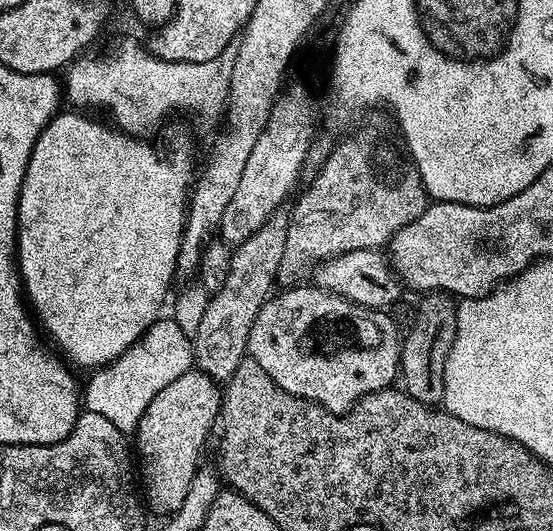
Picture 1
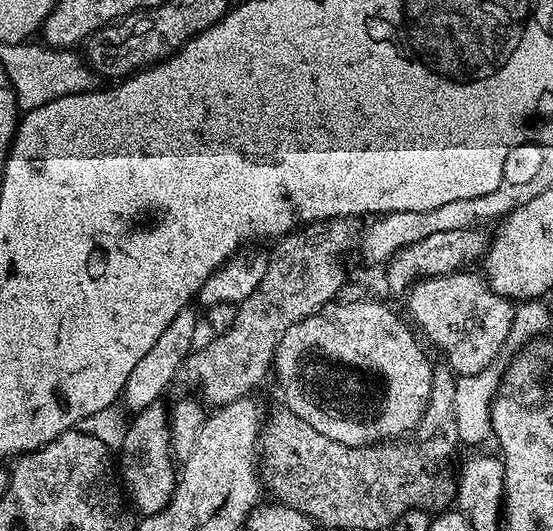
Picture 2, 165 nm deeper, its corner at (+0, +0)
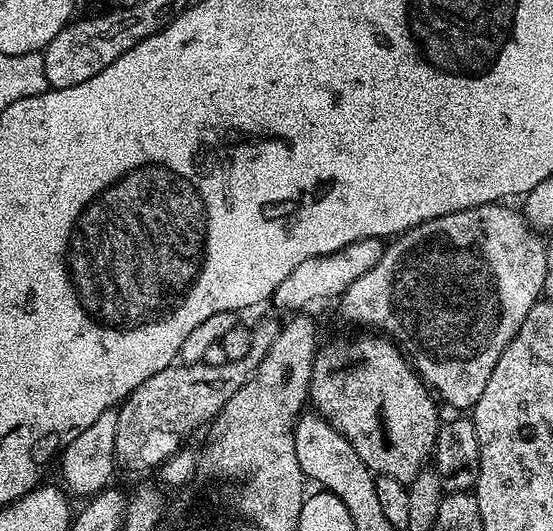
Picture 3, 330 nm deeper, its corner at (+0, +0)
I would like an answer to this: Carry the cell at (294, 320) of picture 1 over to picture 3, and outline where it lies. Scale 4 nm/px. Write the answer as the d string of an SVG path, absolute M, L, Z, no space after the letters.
M368 334L372 336L356 336L353 340L336 340L333 344L328 344L319 349L316 353L316 361L312 363L312 387L310 389L310 404L315 411L321 416L327 418L334 426L334 430L338 430L346 439L354 446L354 450L358 454L358 458L362 458L362 462L366 462L366 466L371 468L373 473L389 476L390 478L398 478L398 482L403 484L411 484L415 480L416 475L425 467L424 464L429 463L430 457L433 455L436 446L436 429L440 427L441 417L436 417L436 404L433 393L427 384L420 379L419 372L412 367L407 356L393 341L385 338L380 334Z

